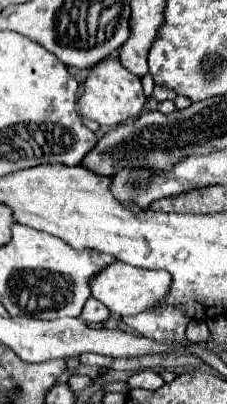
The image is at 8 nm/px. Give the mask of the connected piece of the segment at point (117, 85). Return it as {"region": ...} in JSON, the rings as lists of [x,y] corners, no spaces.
{"region":[[[117,54],[107,58],[107,62],[101,62],[101,66],[93,68],[83,86],[83,94],[79,96],[79,112],[81,116],[95,120],[101,126],[119,126],[129,118],[137,118],[145,110],[147,98],[143,94],[141,78],[125,70],[119,64]]]}

